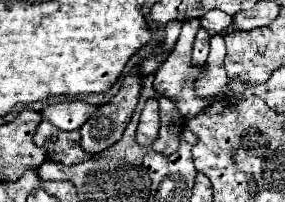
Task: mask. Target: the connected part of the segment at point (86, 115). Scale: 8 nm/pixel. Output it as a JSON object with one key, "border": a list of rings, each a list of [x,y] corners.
{"border":[[[70,101],[70,103],[56,103],[42,111],[42,117],[64,131],[80,129],[96,111],[96,105],[84,101]]]}

